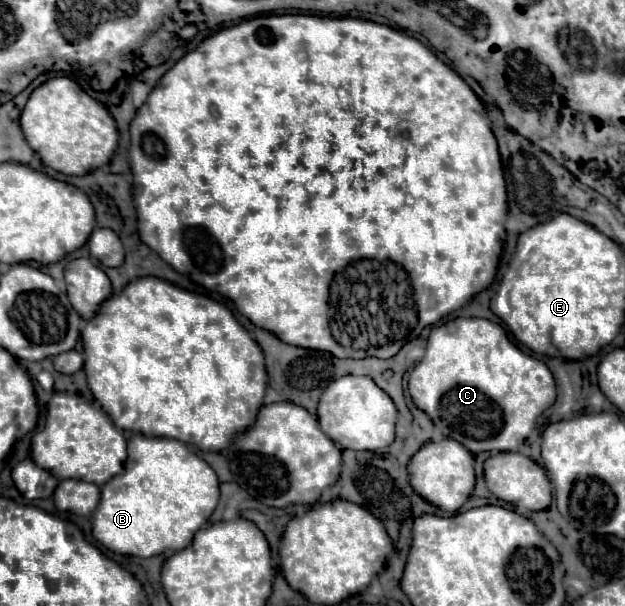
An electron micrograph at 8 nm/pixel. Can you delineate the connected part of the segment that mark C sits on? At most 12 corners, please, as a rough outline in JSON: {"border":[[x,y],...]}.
{"border":[[501,325],[433,327],[409,395],[471,453],[517,451],[555,403]]}

